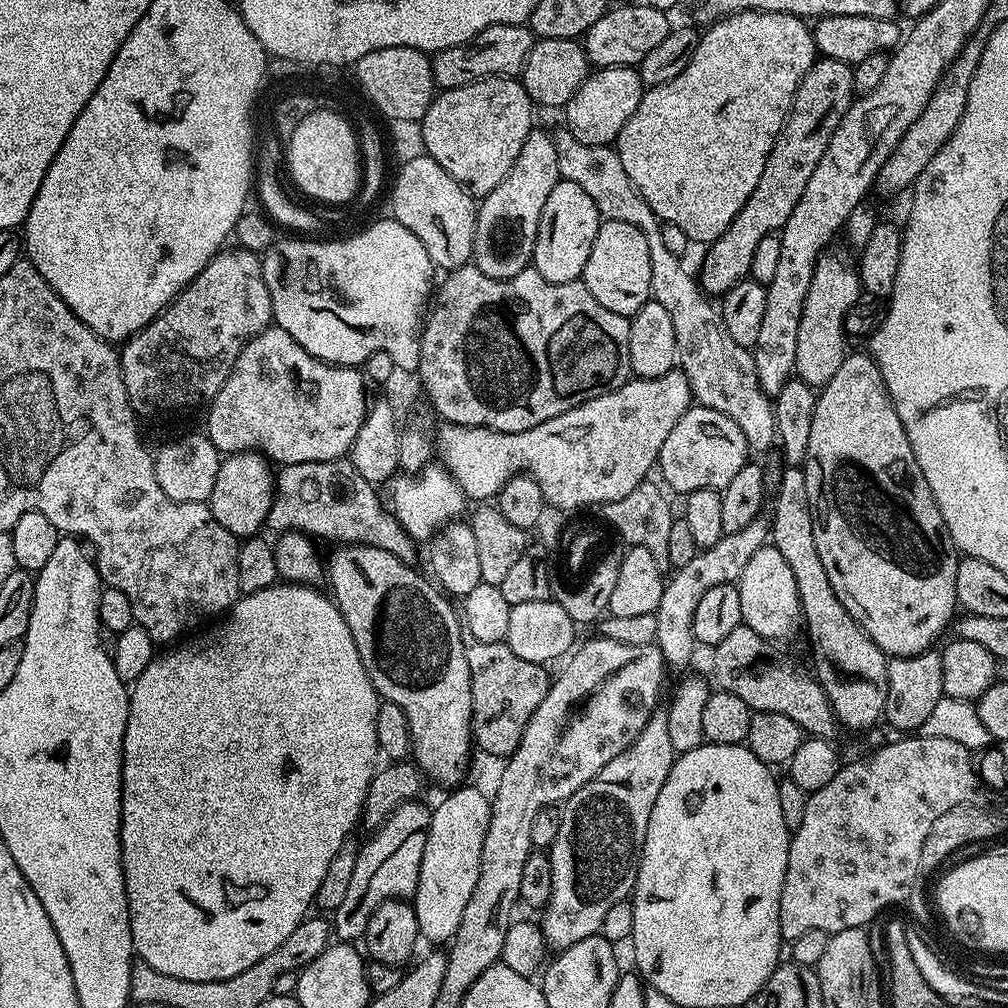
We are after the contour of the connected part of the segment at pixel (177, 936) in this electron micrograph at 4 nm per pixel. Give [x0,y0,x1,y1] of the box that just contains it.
[120,582,382,982]

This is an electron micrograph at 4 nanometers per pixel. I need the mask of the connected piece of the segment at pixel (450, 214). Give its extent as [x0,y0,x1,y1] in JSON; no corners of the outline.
[391,155,477,270]

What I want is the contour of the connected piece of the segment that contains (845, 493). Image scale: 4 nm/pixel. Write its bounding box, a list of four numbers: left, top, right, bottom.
[803,352,961,656]

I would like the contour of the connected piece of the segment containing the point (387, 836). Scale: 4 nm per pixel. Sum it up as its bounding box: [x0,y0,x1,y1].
[330,798,432,941]

